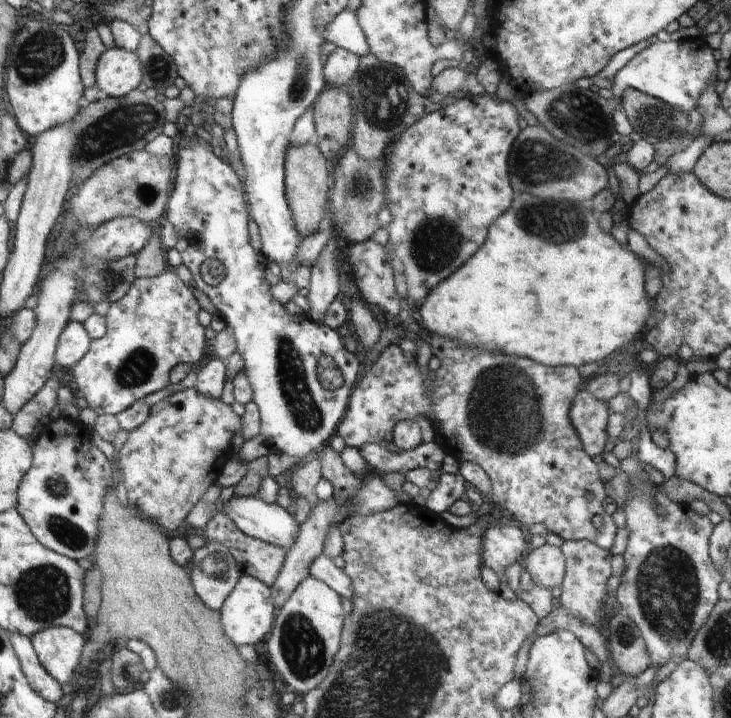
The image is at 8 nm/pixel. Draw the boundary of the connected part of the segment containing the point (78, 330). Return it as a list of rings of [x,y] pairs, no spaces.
[[[71,321],[62,333],[57,354],[58,367],[75,367],[89,352],[95,340],[86,330],[85,323]]]

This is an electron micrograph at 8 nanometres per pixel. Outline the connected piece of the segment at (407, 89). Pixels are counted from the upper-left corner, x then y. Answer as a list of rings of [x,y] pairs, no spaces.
[[[372,52],[359,56],[359,69],[346,88],[351,94],[352,106],[356,106],[355,137],[351,148],[368,162],[378,158],[378,154],[389,148],[406,128],[416,124],[422,116],[442,108],[442,98],[438,98],[438,104],[432,104],[434,98],[418,94],[399,66],[378,60]]]

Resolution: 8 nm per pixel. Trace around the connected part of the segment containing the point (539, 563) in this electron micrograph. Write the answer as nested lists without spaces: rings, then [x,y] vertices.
[[[548,543],[533,548],[528,558],[522,559],[522,564],[524,570],[530,573],[532,582],[548,590],[561,586],[567,576],[567,562],[563,550]]]

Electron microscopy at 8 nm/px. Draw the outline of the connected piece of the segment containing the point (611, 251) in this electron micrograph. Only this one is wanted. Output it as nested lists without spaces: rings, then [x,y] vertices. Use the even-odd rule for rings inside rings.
[[[528,192],[515,195],[510,208],[506,212],[502,212],[490,225],[488,238],[482,244],[479,252],[473,254],[464,262],[463,266],[460,266],[460,269],[440,282],[436,289],[433,289],[426,298],[417,303],[424,328],[430,334],[438,334],[442,338],[456,340],[458,346],[477,348],[486,352],[494,352],[494,350],[498,352],[500,350],[500,352],[506,352],[506,354],[520,354],[520,356],[526,356],[526,358],[536,358],[536,362],[544,362],[548,366],[560,366],[560,364],[582,366],[582,364],[590,364],[590,362],[600,362],[606,356],[614,354],[616,350],[624,348],[636,336],[636,332],[642,330],[642,326],[646,322],[646,316],[650,312],[650,298],[646,296],[646,290],[644,290],[644,266],[642,266],[637,254],[622,248],[610,234],[600,230],[600,224],[596,220],[596,216],[592,214],[590,205],[591,200],[586,202],[547,201],[528,194]]]

